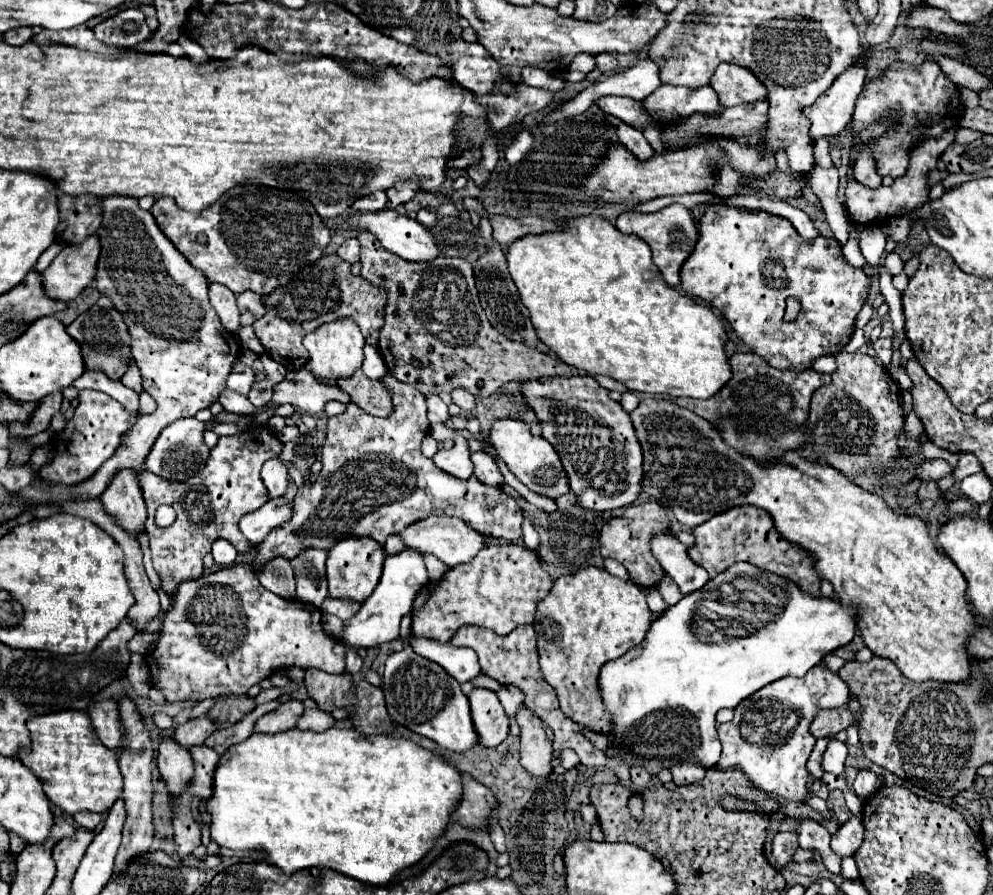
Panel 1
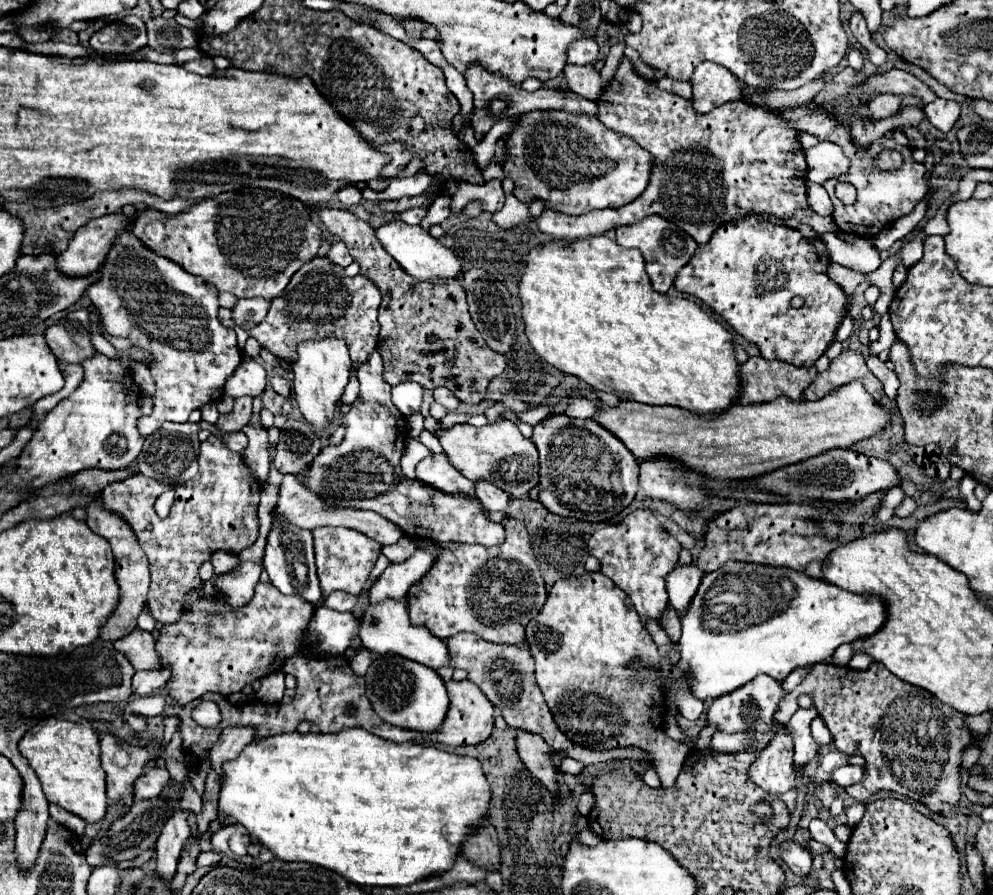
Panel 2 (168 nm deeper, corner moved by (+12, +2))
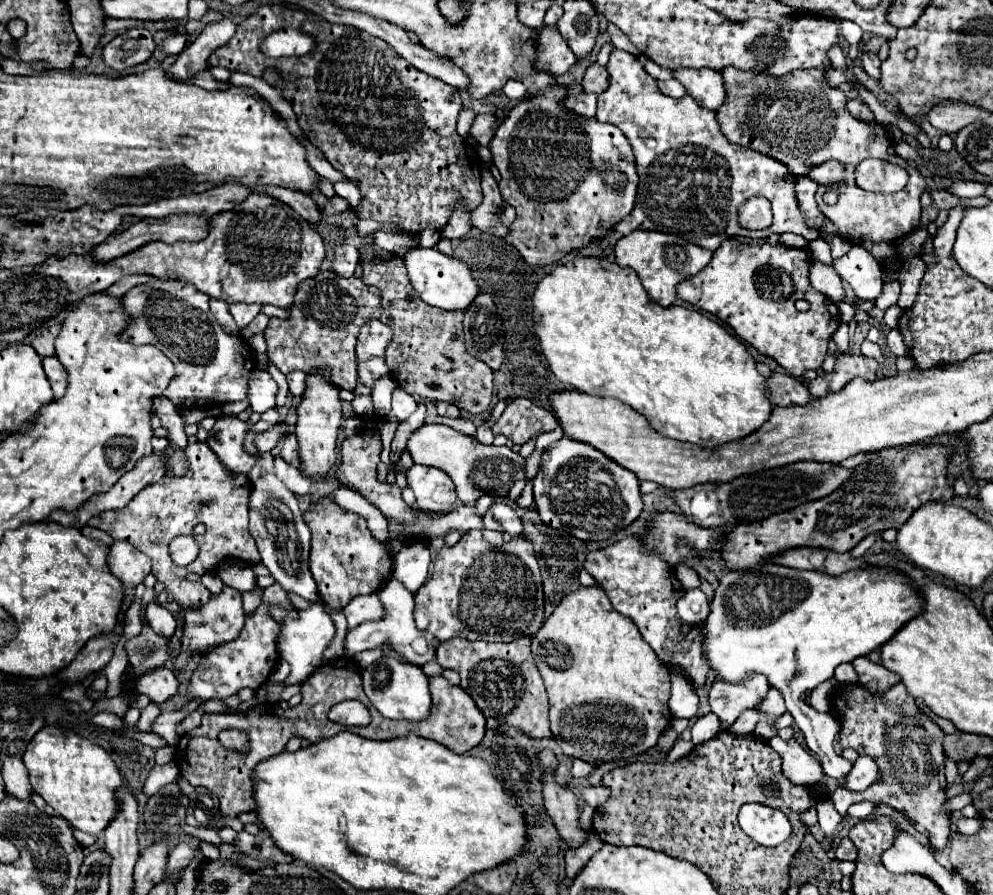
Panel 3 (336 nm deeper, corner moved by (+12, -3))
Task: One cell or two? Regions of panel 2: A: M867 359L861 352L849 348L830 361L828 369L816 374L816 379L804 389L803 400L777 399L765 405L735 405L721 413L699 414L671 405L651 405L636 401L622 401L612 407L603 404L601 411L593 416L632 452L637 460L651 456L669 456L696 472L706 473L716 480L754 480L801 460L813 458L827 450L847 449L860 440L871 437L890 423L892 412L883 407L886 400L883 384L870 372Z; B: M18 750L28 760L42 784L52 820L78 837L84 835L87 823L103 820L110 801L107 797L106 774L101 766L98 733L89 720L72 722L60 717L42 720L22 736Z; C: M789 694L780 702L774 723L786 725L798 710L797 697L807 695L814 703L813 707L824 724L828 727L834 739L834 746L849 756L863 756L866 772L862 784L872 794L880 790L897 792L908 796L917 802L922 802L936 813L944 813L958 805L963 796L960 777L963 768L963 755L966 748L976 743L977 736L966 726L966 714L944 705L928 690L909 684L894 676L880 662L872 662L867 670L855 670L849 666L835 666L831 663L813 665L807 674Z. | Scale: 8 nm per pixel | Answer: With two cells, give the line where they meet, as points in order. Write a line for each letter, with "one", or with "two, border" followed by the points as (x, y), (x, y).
A: two, border (803, 399), (819, 399), (828, 392), (853, 380), (857, 380), (875, 401), (882, 402)
B: two, border (49, 803), (60, 805), (81, 817), (86, 823)
C: one

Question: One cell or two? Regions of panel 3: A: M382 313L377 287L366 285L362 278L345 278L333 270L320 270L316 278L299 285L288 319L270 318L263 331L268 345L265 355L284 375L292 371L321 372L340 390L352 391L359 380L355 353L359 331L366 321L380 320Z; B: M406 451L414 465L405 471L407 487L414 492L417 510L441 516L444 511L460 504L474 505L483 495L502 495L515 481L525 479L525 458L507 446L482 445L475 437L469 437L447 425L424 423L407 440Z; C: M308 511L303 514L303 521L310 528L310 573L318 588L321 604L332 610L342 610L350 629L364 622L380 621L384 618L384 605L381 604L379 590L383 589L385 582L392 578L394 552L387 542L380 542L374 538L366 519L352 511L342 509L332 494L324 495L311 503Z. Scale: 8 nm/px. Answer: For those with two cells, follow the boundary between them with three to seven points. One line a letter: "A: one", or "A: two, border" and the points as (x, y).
A: one
B: two, border (415, 464), (439, 468), (452, 481), (458, 502)
C: two, border (378, 592), (358, 594), (340, 609)

